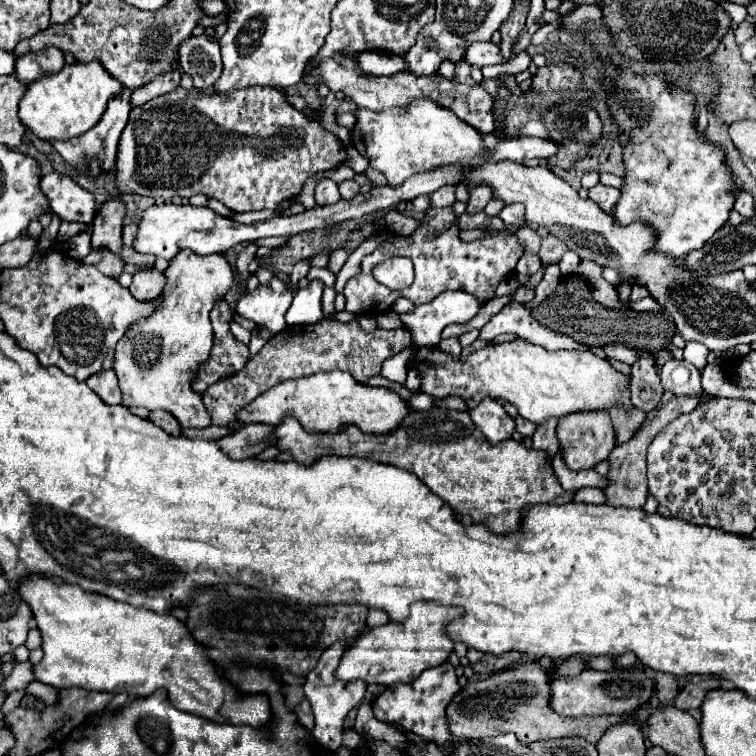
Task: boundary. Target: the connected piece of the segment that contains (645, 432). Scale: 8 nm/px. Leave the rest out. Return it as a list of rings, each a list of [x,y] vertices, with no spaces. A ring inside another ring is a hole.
[[[674,397],[668,405],[664,405],[660,409],[660,413],[638,435],[634,435],[628,443],[614,447],[614,451],[608,457],[610,471],[606,475],[608,487],[604,489],[608,505],[612,505],[612,507],[644,507],[646,505],[646,499],[648,499],[648,487],[646,487],[646,449],[650,447],[650,443],[654,441],[654,437],[666,425],[670,425],[670,421],[678,419],[684,413],[690,413],[692,409],[696,409],[696,405],[698,405],[698,399],[686,397],[686,401],[684,401],[682,397]]]

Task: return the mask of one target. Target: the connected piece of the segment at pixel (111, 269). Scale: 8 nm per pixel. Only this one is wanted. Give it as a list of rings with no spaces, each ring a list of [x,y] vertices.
[[[92,249],[86,257],[84,257],[86,265],[96,267],[100,273],[118,279],[120,273],[124,271],[124,259],[118,253],[112,253],[108,249]]]

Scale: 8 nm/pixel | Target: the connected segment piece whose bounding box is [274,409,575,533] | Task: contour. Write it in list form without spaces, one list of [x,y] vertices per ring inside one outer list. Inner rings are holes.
[[[432,409],[416,411],[396,433],[390,435],[364,435],[354,427],[354,435],[340,429],[338,433],[308,433],[296,417],[284,417],[280,425],[274,427],[276,449],[288,451],[294,461],[302,465],[312,465],[312,461],[324,455],[352,455],[370,461],[392,463],[400,469],[412,471],[420,477],[424,485],[430,487],[440,499],[444,499],[452,511],[462,515],[472,515],[486,525],[492,533],[508,533],[520,527],[520,511],[530,503],[567,503],[575,492],[564,491],[554,477],[546,453],[528,449],[524,443],[514,439],[500,441],[498,445],[488,445],[484,435],[472,423],[468,411]],[[444,421],[444,433],[424,435],[426,427],[434,427]],[[454,423],[460,423],[460,431],[452,431]]]

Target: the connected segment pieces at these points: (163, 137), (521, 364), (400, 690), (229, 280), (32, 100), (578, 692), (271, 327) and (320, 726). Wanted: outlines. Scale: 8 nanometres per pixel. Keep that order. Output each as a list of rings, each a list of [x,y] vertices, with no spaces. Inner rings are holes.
[[[248,87],[248,89],[238,89],[226,95],[216,93],[214,89],[206,89],[206,91],[198,91],[198,89],[176,89],[174,93],[156,97],[152,101],[148,101],[146,105],[140,105],[136,109],[130,111],[130,121],[126,125],[126,129],[122,131],[120,137],[120,145],[118,145],[118,157],[116,157],[116,181],[120,187],[120,193],[140,193],[140,195],[152,195],[152,197],[162,197],[164,201],[170,201],[172,197],[192,197],[196,193],[204,193],[208,197],[214,197],[218,201],[222,201],[228,209],[232,211],[260,211],[260,209],[278,209],[282,205],[282,201],[288,199],[296,199],[300,189],[304,187],[306,179],[312,177],[318,171],[328,171],[334,169],[338,165],[342,165],[346,161],[346,149],[342,145],[342,141],[328,129],[324,129],[324,125],[318,119],[310,119],[308,115],[296,111],[280,91],[272,89],[272,87]]]
[[[516,339],[512,343],[488,345],[472,353],[464,363],[438,347],[418,347],[410,365],[422,373],[420,389],[432,397],[460,395],[470,409],[486,397],[504,397],[534,425],[546,423],[550,417],[562,419],[580,411],[610,411],[618,407],[630,413],[634,409],[630,401],[632,375],[620,373],[612,363],[590,351],[546,351],[544,347]]]
[[[446,661],[440,667],[426,669],[416,681],[412,683],[400,683],[400,685],[390,685],[372,705],[374,715],[380,721],[386,723],[400,723],[404,731],[420,735],[424,741],[434,741],[438,745],[450,747],[452,735],[448,733],[448,721],[444,717],[444,709],[448,701],[452,699],[454,693],[460,691],[458,677],[454,673],[454,667]]]
[[[182,249],[164,269],[166,285],[160,305],[152,315],[134,323],[118,341],[114,355],[114,371],[122,389],[124,407],[146,407],[148,411],[168,411],[182,427],[208,427],[210,417],[202,403],[202,395],[192,389],[200,365],[210,359],[214,331],[210,311],[238,283],[236,271],[224,255],[196,255]]]
[[[72,63],[64,65],[60,73],[48,75],[38,83],[30,83],[20,101],[20,121],[44,141],[68,141],[90,131],[104,115],[108,101],[122,93],[122,85],[110,77],[100,63]]]
[[[584,669],[576,677],[558,677],[550,681],[550,705],[564,717],[600,717],[626,715],[652,697],[654,681],[646,671],[596,671]]]
[[[274,279],[270,285],[260,285],[254,293],[246,293],[236,307],[236,313],[254,321],[258,327],[276,335],[286,327],[286,311],[294,293],[284,281]]]
[[[336,643],[332,647],[328,647],[324,651],[324,655],[320,657],[318,665],[306,675],[306,683],[304,683],[304,695],[306,699],[310,701],[312,705],[312,711],[314,711],[314,717],[316,717],[316,727],[312,731],[314,739],[324,745],[326,749],[332,749],[336,751],[340,745],[342,745],[342,723],[348,715],[348,711],[356,705],[360,705],[362,697],[364,697],[364,691],[366,691],[366,685],[362,681],[352,681],[352,683],[344,683],[344,681],[336,681],[336,677],[332,677],[332,673],[336,671],[336,665],[338,665],[338,659],[340,659],[340,653],[344,651],[348,643]]]

